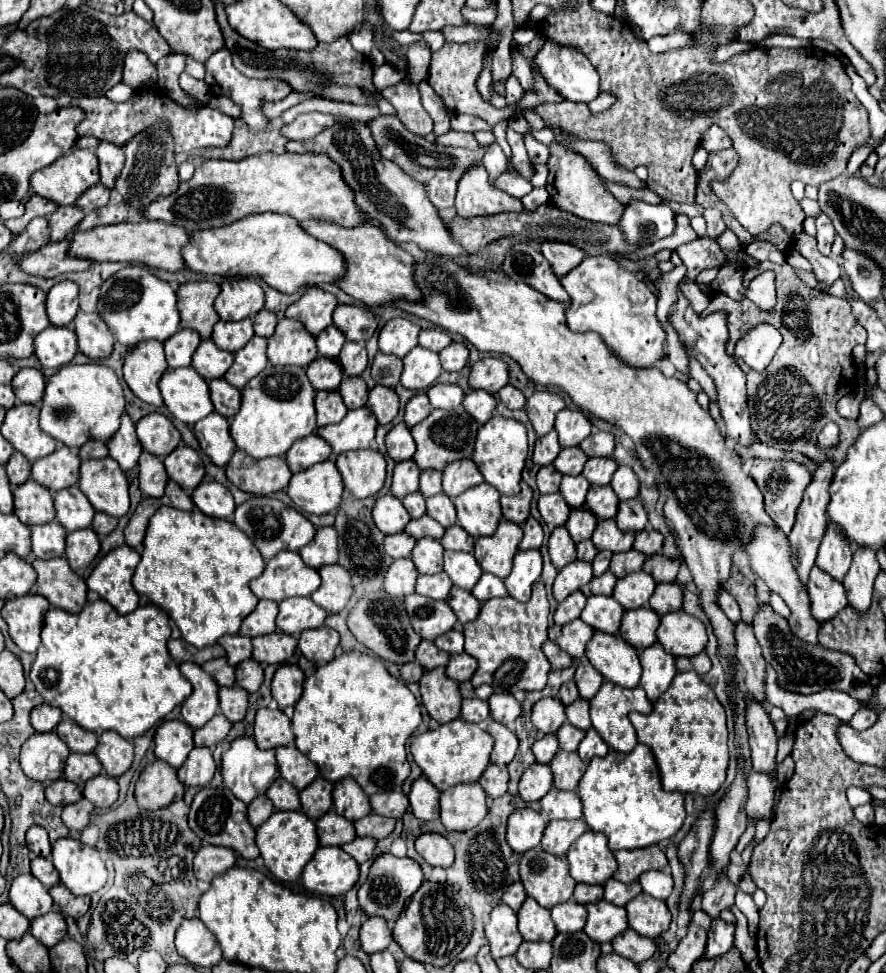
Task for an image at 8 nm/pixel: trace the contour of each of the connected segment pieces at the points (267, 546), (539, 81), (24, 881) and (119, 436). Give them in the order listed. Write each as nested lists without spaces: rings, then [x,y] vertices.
[[[252,495],[234,511],[234,525],[248,535],[248,539],[254,543],[254,547],[262,553],[262,557],[268,561],[280,551],[298,551],[306,543],[312,541],[316,529],[314,525],[296,509],[284,505],[278,499],[272,497],[256,497]]]
[[[472,41],[472,43],[444,43],[444,47],[436,53],[432,53],[430,57],[430,67],[428,67],[428,83],[430,87],[442,97],[444,105],[454,111],[454,113],[468,113],[468,115],[478,115],[484,121],[488,121],[490,125],[496,125],[500,121],[506,121],[510,117],[514,117],[516,113],[520,113],[520,109],[526,107],[534,107],[534,105],[544,105],[544,103],[562,103],[564,97],[560,97],[556,93],[556,89],[552,89],[542,77],[540,73],[536,73],[536,67],[532,67],[532,77],[534,77],[534,85],[538,85],[538,91],[524,91],[524,97],[518,103],[506,105],[504,109],[496,109],[490,103],[486,103],[482,99],[482,95],[476,89],[476,79],[484,69],[484,61],[486,55],[490,53],[490,49],[486,49],[486,45],[482,41]]]
[[[18,875],[10,885],[10,903],[24,917],[34,919],[52,909],[48,889],[34,875]]]
[[[126,413],[122,415],[120,429],[114,433],[114,437],[106,445],[108,445],[110,457],[114,461],[118,461],[120,469],[130,471],[136,465],[136,461],[138,461],[138,457],[142,453],[142,447],[140,447],[140,441],[136,437],[134,423]]]

